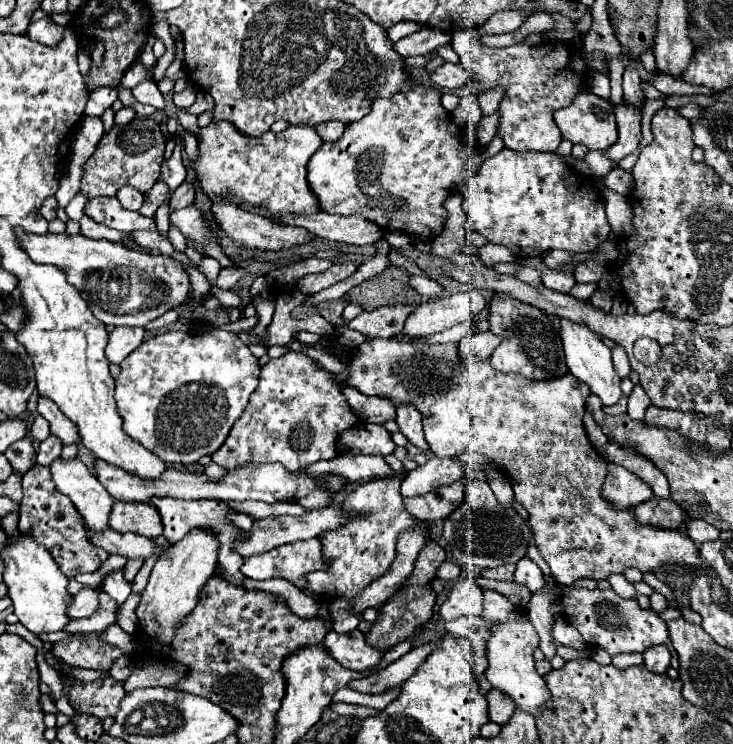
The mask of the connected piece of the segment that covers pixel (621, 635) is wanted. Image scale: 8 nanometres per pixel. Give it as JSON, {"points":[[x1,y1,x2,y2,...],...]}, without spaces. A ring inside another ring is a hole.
{"points":[[567,588,561,598,563,618,575,626,587,644,607,650,611,656,621,652,645,652,649,646,669,644,669,630,663,618,653,610,641,610,635,600,621,598,615,590]]}

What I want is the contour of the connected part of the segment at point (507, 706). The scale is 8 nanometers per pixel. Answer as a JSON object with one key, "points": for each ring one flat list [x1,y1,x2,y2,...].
{"points":[[495,688,487,692,487,702,489,702,489,720,499,726,507,724,507,720,515,712,515,704,509,698,505,698,503,692]]}

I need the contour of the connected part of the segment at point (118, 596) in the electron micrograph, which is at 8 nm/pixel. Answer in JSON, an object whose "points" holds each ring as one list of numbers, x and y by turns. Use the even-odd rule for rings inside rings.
{"points":[[121,570,111,572,111,574,105,578,105,582,103,582,101,588,103,588,103,590,117,602,117,608,121,608,123,602,127,600,127,596,131,594,131,584,125,582]]}

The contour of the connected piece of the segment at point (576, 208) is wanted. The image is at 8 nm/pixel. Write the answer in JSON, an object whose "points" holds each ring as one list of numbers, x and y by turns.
{"points":[[503,148,499,154,495,154,493,158,487,158,487,160,481,164,479,172,469,180,467,190,463,190,463,196,465,196,467,230,479,232,481,236,485,236,485,238,487,238,489,242,493,242,493,244,501,244,501,246,511,248,513,254,515,254,515,256,521,256,521,258,527,258,527,256,531,256,531,254,543,256,545,252,555,250,555,248,567,250,567,252,573,252,573,254,577,254,577,252,593,252,601,242,607,240,607,236,609,236,609,232,611,232,609,222,607,222,607,218,605,218,605,200,603,200,603,194,599,192,599,186,595,184,595,180,593,180,593,178,587,178,585,174,579,174,579,172,571,170,569,166,563,166,563,162,559,162,559,158,557,158,555,152,543,152,543,154,539,154,539,152,515,152,515,150]]}

